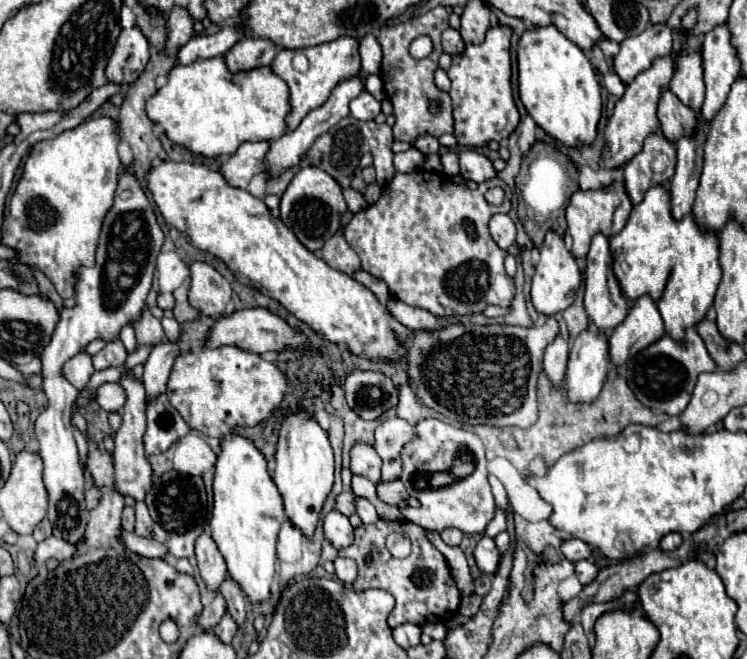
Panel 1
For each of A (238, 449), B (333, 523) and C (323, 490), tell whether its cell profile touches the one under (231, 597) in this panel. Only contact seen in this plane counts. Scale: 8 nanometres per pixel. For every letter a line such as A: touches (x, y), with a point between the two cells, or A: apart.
A: touches (238, 588)
B: apart
C: apart

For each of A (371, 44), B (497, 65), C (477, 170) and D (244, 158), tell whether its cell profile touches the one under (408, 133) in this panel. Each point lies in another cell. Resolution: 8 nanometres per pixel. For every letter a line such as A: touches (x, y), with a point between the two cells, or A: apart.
A: touches (381, 52)
B: touches (451, 111)
C: apart
D: apart

